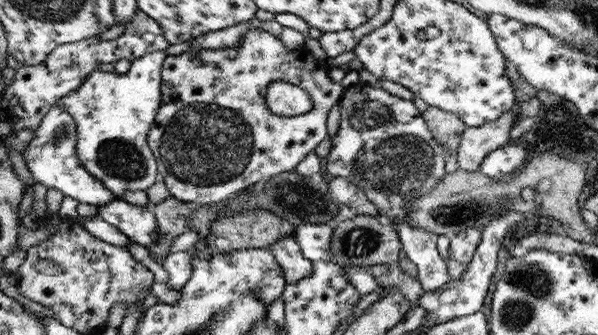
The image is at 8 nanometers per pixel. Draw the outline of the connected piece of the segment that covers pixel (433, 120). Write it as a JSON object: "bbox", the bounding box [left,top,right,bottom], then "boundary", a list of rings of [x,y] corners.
{"bbox":[424,105,465,152],"boundary":[[[430,105],[424,111],[425,119],[435,138],[441,140],[445,150],[457,152],[464,137],[465,121],[450,111],[442,110],[441,107]]]}

